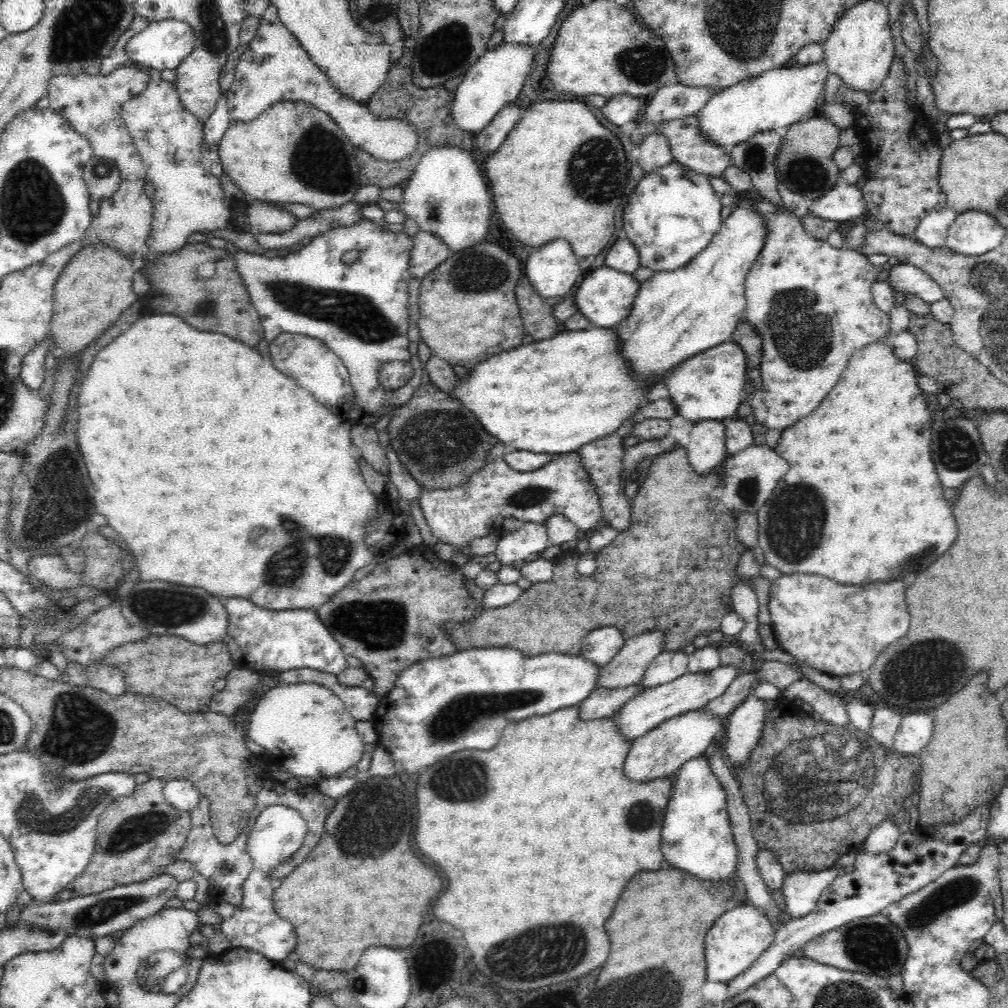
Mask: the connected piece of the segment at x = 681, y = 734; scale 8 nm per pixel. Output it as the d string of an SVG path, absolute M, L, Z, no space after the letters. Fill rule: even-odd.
M702 708L660 723L648 734L631 741L623 774L635 782L656 780L677 774L688 760L705 756L707 748L714 743L716 735L724 730L723 719L724 717L718 717L706 711L706 708Z

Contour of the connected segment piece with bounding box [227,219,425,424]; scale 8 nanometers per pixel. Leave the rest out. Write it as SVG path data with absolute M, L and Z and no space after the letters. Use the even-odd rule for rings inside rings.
M366 219L352 228L334 228L321 233L305 243L304 248L286 257L267 258L232 247L227 250L231 252L235 269L244 280L251 303L256 308L264 338L271 342L284 332L288 332L290 335L304 335L321 340L344 363L355 394L355 402L360 406L364 420L370 420L372 424L381 421L380 417L383 414L390 412L391 408L405 404L421 385L425 367L418 356L410 354L408 340L408 288L413 280L409 260L413 242L403 231L398 234L386 232L380 230L378 224ZM353 250L358 251L360 256L352 264L344 263L344 254ZM392 361L411 363L414 376L404 386L387 391L380 384L378 369L381 364Z

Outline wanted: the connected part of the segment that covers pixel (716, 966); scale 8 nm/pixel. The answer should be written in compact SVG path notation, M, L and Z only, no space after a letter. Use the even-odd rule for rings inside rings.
M752 904L738 906L723 914L706 934L707 981L730 982L748 971L776 936L768 917Z

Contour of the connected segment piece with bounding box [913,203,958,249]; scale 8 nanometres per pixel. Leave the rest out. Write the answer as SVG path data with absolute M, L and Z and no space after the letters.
M947 203L943 210L931 212L920 222L914 231L914 240L930 249L945 246L950 224L957 216L956 209Z

